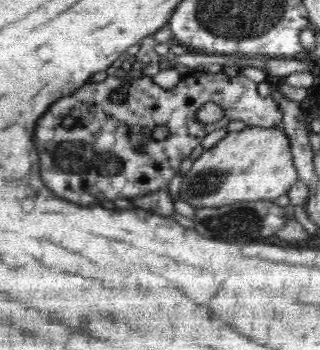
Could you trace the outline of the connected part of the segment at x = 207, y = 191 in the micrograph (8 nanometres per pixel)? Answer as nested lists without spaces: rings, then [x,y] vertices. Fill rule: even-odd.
[[[246,126],[239,132],[227,132],[212,148],[204,150],[201,156],[192,164],[191,169],[184,176],[181,190],[177,192],[175,199],[183,199],[195,207],[219,208],[237,201],[273,201],[283,194],[297,182],[299,175],[293,164],[293,155],[289,137],[281,126],[269,128]]]

